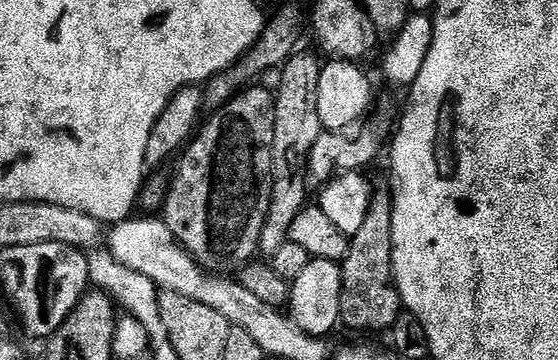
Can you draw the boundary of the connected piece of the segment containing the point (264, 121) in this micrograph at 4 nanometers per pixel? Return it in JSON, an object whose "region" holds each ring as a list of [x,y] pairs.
{"region":[[[252,84],[240,90],[232,101],[209,117],[212,118],[209,122],[207,119],[203,123],[202,129],[179,155],[176,179],[173,177],[169,181],[168,195],[164,197],[162,217],[170,232],[174,232],[177,242],[187,247],[205,270],[221,276],[235,275],[257,257],[262,228],[268,215],[276,95],[260,85],[264,84]]]}

